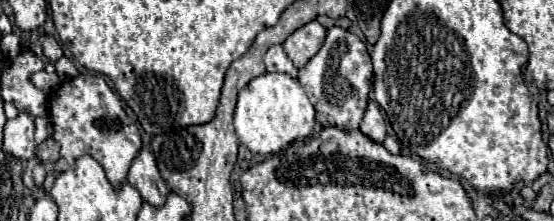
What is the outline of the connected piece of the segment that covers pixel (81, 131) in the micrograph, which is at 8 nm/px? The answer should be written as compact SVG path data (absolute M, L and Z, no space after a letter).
M81 74L63 82L51 94L49 118L53 124L53 138L61 146L61 158L55 162L55 170L69 170L79 156L89 154L103 166L107 180L115 188L125 182L127 170L143 144L137 126L121 108L121 96L107 86L101 74Z

